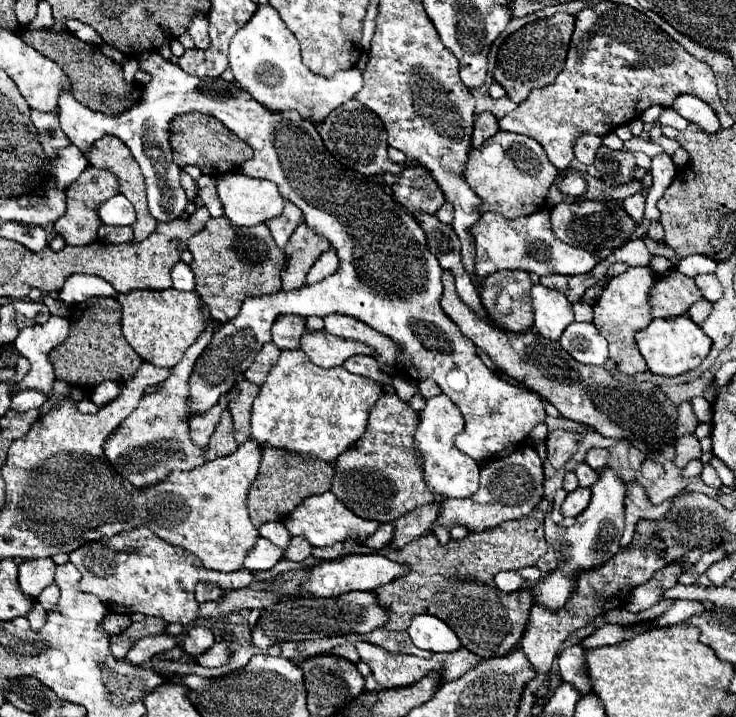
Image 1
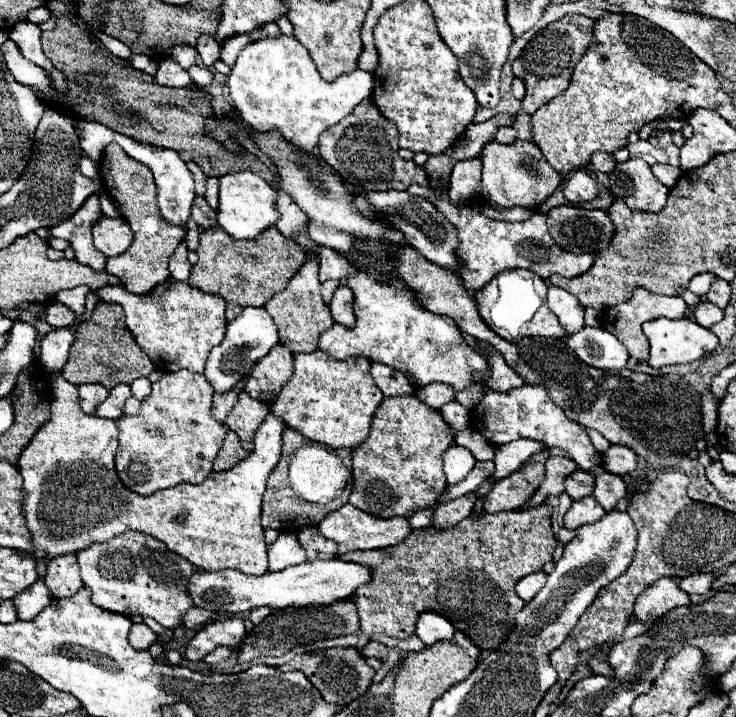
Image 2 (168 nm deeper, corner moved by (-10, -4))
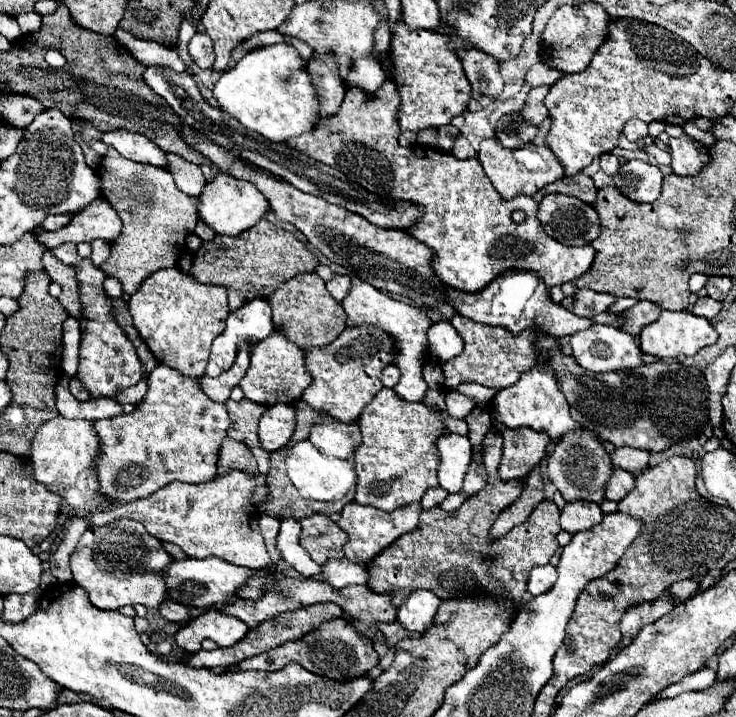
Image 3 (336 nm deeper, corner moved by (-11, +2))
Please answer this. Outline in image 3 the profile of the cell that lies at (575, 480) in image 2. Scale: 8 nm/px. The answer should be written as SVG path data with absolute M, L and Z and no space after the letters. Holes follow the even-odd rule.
M585 428L573 430L571 434L559 438L547 462L547 478L549 482L555 484L555 488L567 502L589 500L601 504L605 500L605 482L611 478L611 474L613 474L611 456L607 454L599 436Z

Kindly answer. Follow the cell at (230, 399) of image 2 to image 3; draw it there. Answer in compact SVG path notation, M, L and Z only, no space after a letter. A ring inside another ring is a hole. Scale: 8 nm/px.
M241 342L237 350L237 358L229 370L225 370L217 378L201 378L199 386L201 390L213 400L213 402L227 402L231 390L239 384L239 380L245 376L249 368L249 342Z

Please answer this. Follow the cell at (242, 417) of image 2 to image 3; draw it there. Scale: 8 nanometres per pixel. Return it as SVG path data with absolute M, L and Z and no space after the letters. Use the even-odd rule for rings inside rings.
M243 398L241 402L227 400L225 406L227 406L227 412L231 416L231 426L227 430L227 436L243 442L253 452L253 456L259 464L259 472L267 474L271 454L261 450L259 438L257 438L257 422L263 416L265 408L261 404L255 404L251 400L247 400L247 398Z

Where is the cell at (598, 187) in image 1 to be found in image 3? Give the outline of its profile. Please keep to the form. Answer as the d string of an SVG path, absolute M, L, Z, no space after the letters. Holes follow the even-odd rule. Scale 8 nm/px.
M579 172L575 176L563 176L561 180L543 186L543 190L539 190L539 192L533 194L533 200L535 202L541 202L543 196L553 194L553 192L575 196L575 198L587 202L587 204L593 204L595 202L595 196L597 196L597 188L595 188L593 180L589 176L585 176L583 172Z

